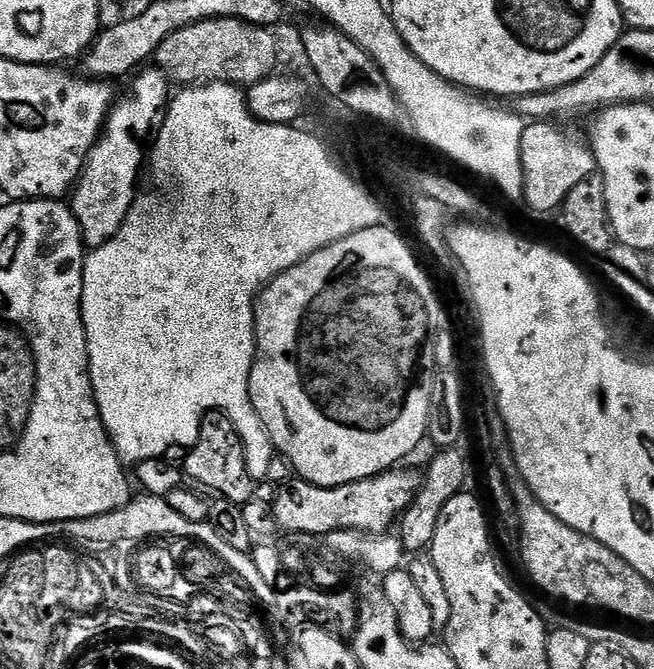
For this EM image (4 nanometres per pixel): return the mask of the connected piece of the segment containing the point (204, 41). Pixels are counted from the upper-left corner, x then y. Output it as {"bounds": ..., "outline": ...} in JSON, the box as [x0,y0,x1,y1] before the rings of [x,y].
{"bounds":[154,20,277,86],"outline":[[[203,20],[182,30],[174,30],[174,34],[165,38],[156,50],[154,64],[176,86],[206,84],[213,80],[241,86],[257,84],[277,71],[276,40],[272,34],[269,29],[243,24],[240,20]]]}

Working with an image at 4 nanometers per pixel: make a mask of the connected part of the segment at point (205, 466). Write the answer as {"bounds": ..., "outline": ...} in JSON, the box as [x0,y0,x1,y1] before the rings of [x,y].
{"bounds":[184,409,256,506],"outline":[[[220,409],[204,413],[199,424],[199,438],[195,446],[187,451],[184,466],[187,474],[204,487],[218,492],[221,499],[232,501],[241,506],[248,505],[254,494],[256,482],[250,478],[245,462],[244,443],[237,433],[237,428],[228,415]]]}

